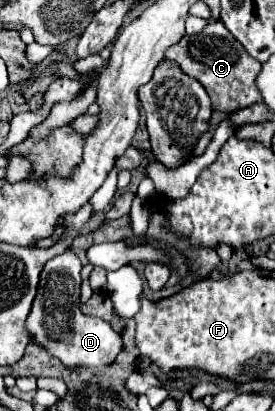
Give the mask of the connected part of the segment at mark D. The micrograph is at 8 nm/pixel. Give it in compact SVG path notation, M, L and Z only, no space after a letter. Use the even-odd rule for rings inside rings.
M67 249L65 253L47 261L45 269L41 271L37 297L25 321L31 343L41 345L51 357L59 359L67 369L81 367L81 365L91 365L91 367L109 365L115 361L117 353L123 349L121 335L113 331L109 323L97 317L89 317L81 311L79 271L81 271L81 261L73 249ZM63 327L69 331L63 331Z

